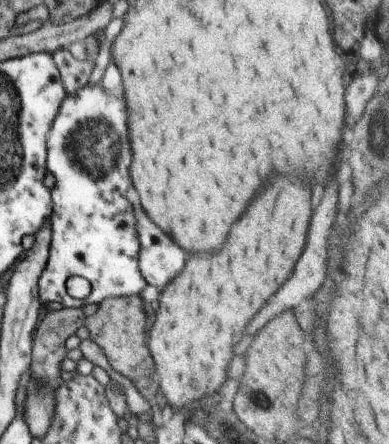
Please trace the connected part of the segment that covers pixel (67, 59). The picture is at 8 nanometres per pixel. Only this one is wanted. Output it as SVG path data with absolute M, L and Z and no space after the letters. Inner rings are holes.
M69 48L57 50L52 53L52 56L59 68L62 84L69 96L76 94L88 85L89 75L91 75L95 64L87 59L76 59L69 52Z

